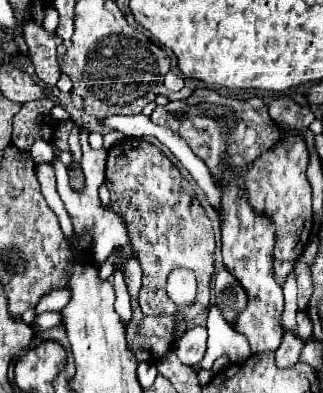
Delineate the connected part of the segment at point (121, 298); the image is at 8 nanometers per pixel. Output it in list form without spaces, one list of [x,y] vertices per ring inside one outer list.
[[[120,267],[114,269],[114,289],[116,289],[116,313],[120,315],[122,323],[128,325],[132,319],[132,307],[130,307],[130,293],[126,289]]]

